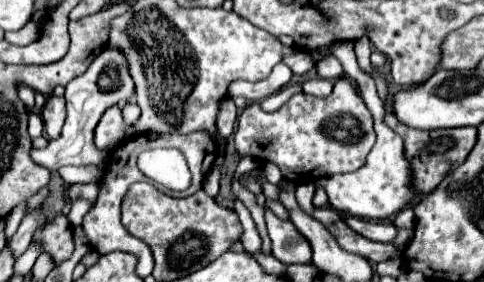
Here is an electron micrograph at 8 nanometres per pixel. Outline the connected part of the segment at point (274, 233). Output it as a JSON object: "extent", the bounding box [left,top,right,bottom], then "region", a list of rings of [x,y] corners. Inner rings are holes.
{"extent":[266,209,312,265],"region":[[[266,209],[268,235],[272,239],[272,255],[284,265],[308,265],[312,261],[312,249],[308,241],[292,227],[290,221],[278,219],[270,209]]]}

